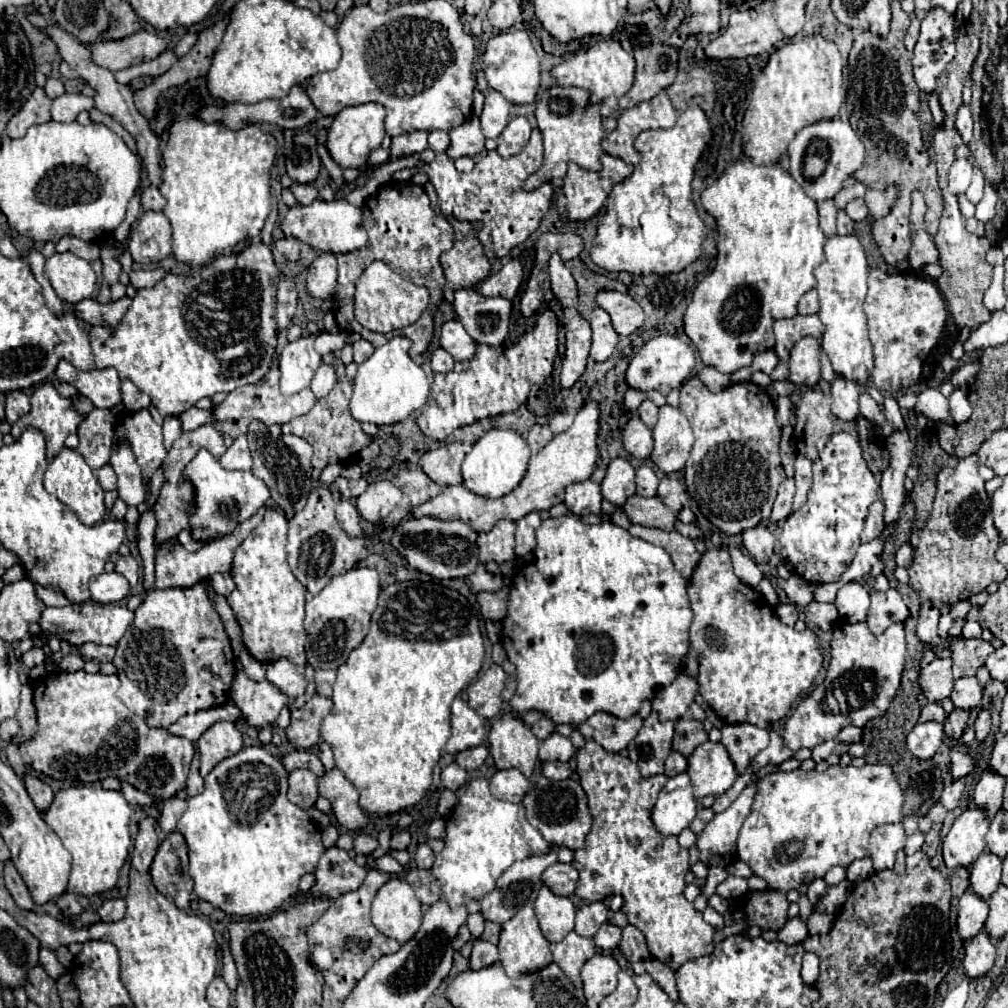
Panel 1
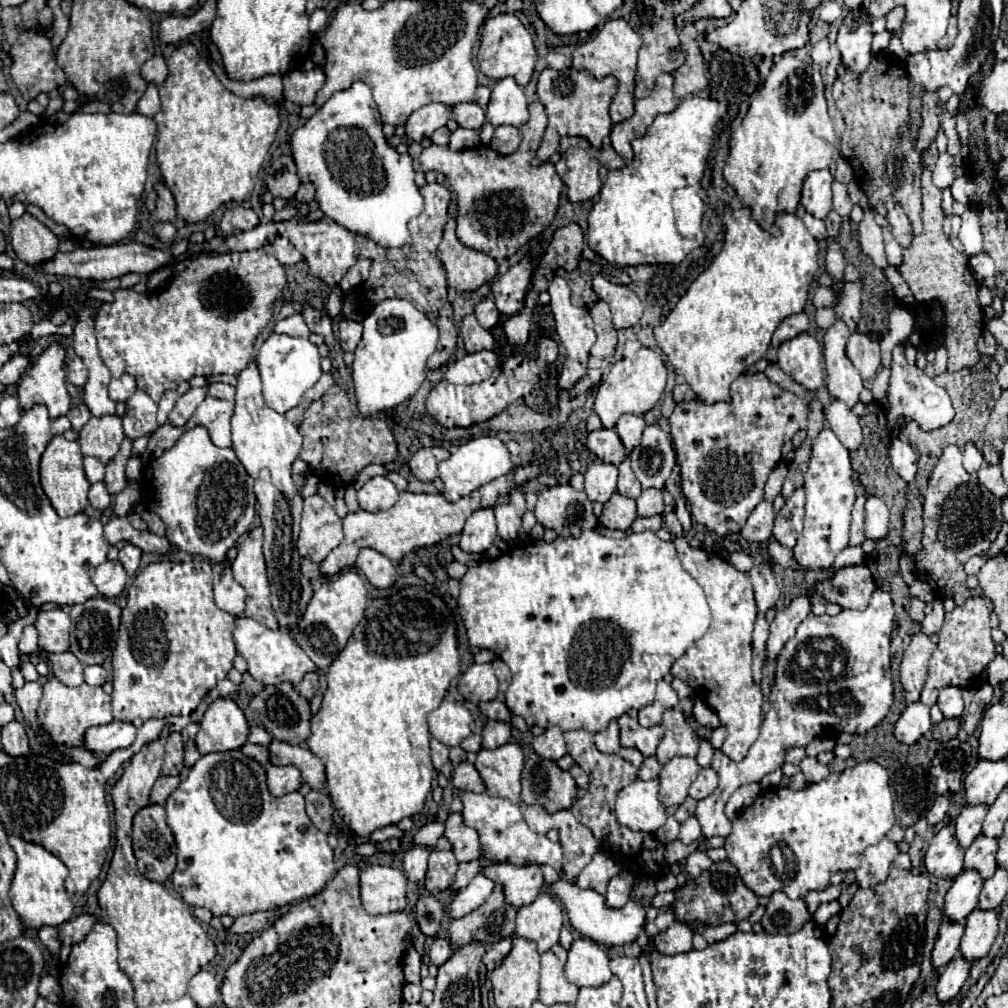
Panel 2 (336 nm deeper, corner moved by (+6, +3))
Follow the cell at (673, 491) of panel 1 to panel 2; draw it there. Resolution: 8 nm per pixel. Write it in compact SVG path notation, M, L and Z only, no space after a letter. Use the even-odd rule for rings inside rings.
M647 488L637 498L637 514L639 516L663 514L663 508L665 508L665 504L663 504L663 490L659 490L659 488Z

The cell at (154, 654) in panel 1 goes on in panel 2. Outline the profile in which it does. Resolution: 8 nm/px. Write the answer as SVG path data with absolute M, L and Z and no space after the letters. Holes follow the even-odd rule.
M203 558L189 562L153 562L135 576L127 594L127 608L123 608L121 614L119 638L113 650L111 704L115 720L131 722L139 728L151 718L171 714L189 716L201 704L205 694L233 668L235 616L215 606L211 580L211 562Z

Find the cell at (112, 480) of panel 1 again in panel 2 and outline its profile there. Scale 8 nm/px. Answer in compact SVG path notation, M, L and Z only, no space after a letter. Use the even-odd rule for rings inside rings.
M85 456L83 460L85 464L85 476L91 484L95 482L101 482L105 478L105 464L99 462L99 458L91 458L91 456Z

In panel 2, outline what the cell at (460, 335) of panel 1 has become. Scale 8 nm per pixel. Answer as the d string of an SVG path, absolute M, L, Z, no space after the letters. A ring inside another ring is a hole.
M473 314L463 318L461 340L465 344L465 352L467 354L479 352L479 350L491 350L493 348L493 336L479 326L479 322L477 322L477 318Z

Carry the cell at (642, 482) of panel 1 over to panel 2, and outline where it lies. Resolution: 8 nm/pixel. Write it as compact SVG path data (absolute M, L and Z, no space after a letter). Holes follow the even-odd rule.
M623 460L623 462L619 464L619 484L617 484L617 492L623 494L623 496L637 498L637 496L641 494L641 490L643 490L643 488L641 488L637 476L633 474L629 460Z

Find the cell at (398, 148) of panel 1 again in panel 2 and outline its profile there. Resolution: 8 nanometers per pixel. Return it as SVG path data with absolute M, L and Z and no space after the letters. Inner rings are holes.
M427 104L409 116L405 124L405 134L409 140L421 142L423 138L429 138L437 128L445 126L449 118L451 118L451 106Z

